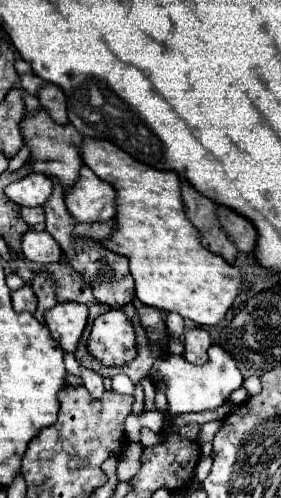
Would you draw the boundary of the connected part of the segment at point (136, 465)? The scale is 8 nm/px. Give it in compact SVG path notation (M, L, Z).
M127 442L119 464L117 464L117 476L119 480L131 480L139 468L141 468L141 454L143 454L143 446L137 442Z

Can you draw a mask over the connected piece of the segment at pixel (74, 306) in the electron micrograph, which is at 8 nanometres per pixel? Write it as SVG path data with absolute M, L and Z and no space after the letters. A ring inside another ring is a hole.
M57 302L45 312L45 324L65 352L77 352L79 338L87 324L87 314L87 306L77 302Z

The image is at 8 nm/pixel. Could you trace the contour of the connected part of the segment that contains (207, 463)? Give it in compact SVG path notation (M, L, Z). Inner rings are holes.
M206 457L200 459L198 462L195 472L194 472L194 477L198 480L203 482L205 478L207 478L209 472L211 471L213 464L213 460L211 457Z

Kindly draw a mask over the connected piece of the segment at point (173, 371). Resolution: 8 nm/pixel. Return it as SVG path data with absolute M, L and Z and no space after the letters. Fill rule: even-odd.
M219 344L211 345L211 348L209 348L209 362L203 364L203 366L193 366L183 356L173 356L173 354L161 356L153 364L153 376L155 378L165 378L165 382L169 384L167 402L169 402L169 412L171 414L217 410L225 402L229 402L231 392L237 390L243 382L243 376L237 368L237 362Z

